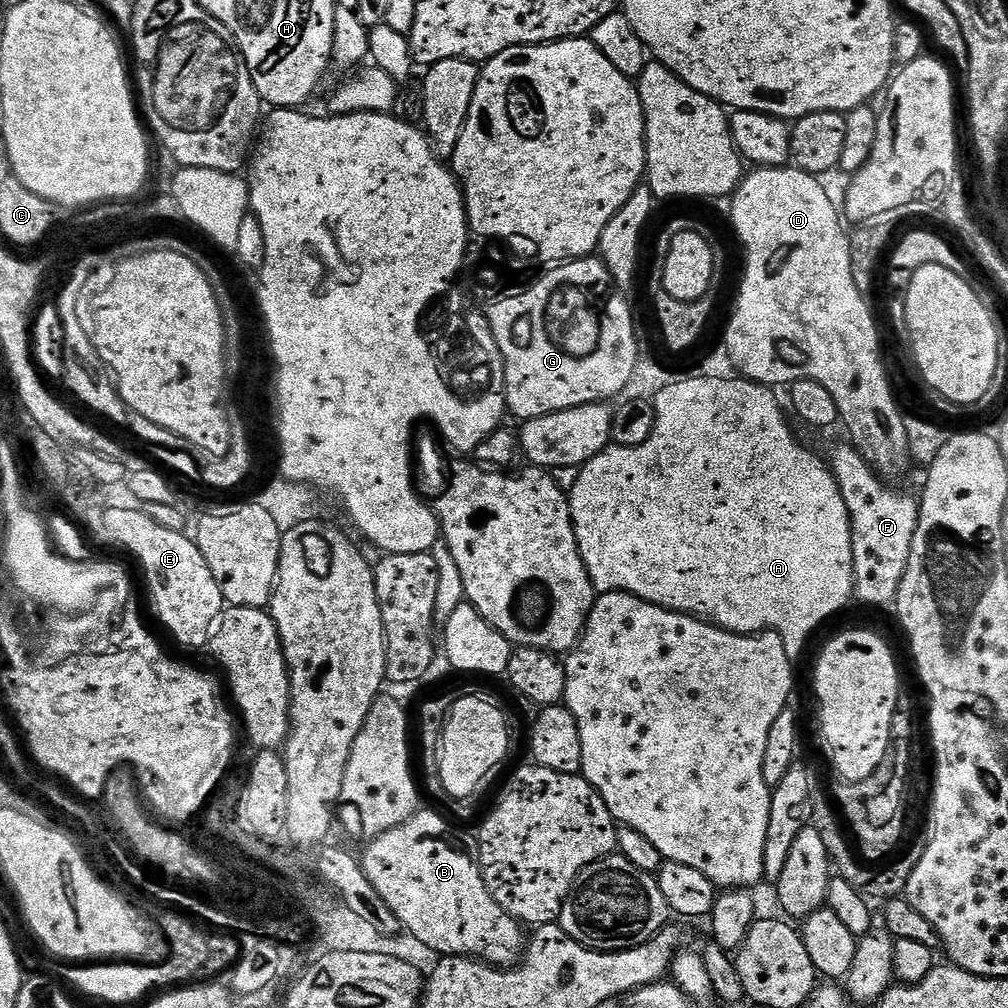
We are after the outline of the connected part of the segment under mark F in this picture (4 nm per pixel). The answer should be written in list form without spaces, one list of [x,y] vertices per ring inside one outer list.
[[[844,442],[838,445],[826,456],[826,463],[838,482],[838,490],[842,490],[842,502],[846,502],[846,510],[852,523],[855,599],[864,604],[891,605],[898,594],[902,574],[906,574],[906,562],[910,562],[910,548],[914,546],[914,532],[920,518],[920,500],[916,496],[907,496],[904,492],[891,492],[876,469],[866,462],[863,454],[857,448],[853,448],[851,443]]]

